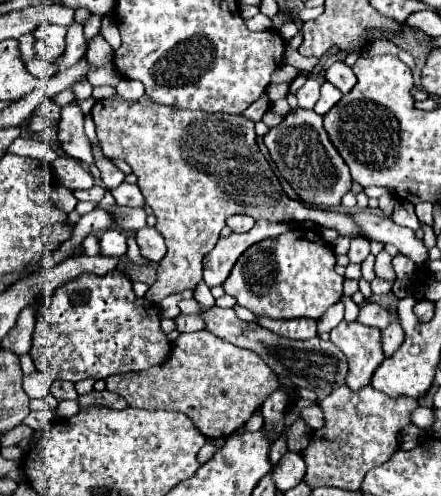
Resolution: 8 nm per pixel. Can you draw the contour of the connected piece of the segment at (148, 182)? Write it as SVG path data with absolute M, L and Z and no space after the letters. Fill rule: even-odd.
M113 95L95 103L93 121L97 127L97 137L103 145L103 153L107 159L123 159L133 175L137 175L137 185L153 209L157 217L155 229L163 235L167 243L167 253L159 261L157 279L147 291L147 299L159 303L167 295L183 293L185 289L195 289L201 281L201 261L203 257L215 247L221 229L229 215L249 215L253 219L267 219L279 223L295 223L295 221L313 221L325 229L335 229L343 237L365 237L365 233L357 227L357 223L349 217L349 213L327 211L317 207L307 207L301 201L293 201L283 191L277 175L273 173L271 165L259 151L255 143L255 123L245 119L243 115L229 115L229 113L203 113L203 111L187 111L177 107L167 107L151 101L143 95L139 101L127 101L121 95Z

